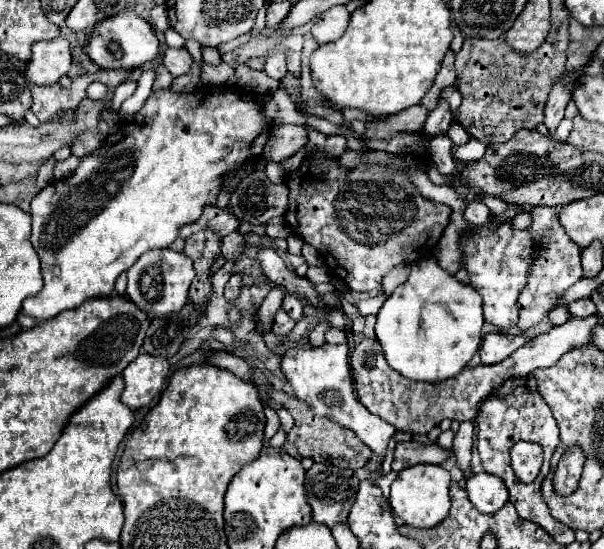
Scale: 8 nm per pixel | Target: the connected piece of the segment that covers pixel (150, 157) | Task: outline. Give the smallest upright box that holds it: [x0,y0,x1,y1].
[22,87,270,319]

